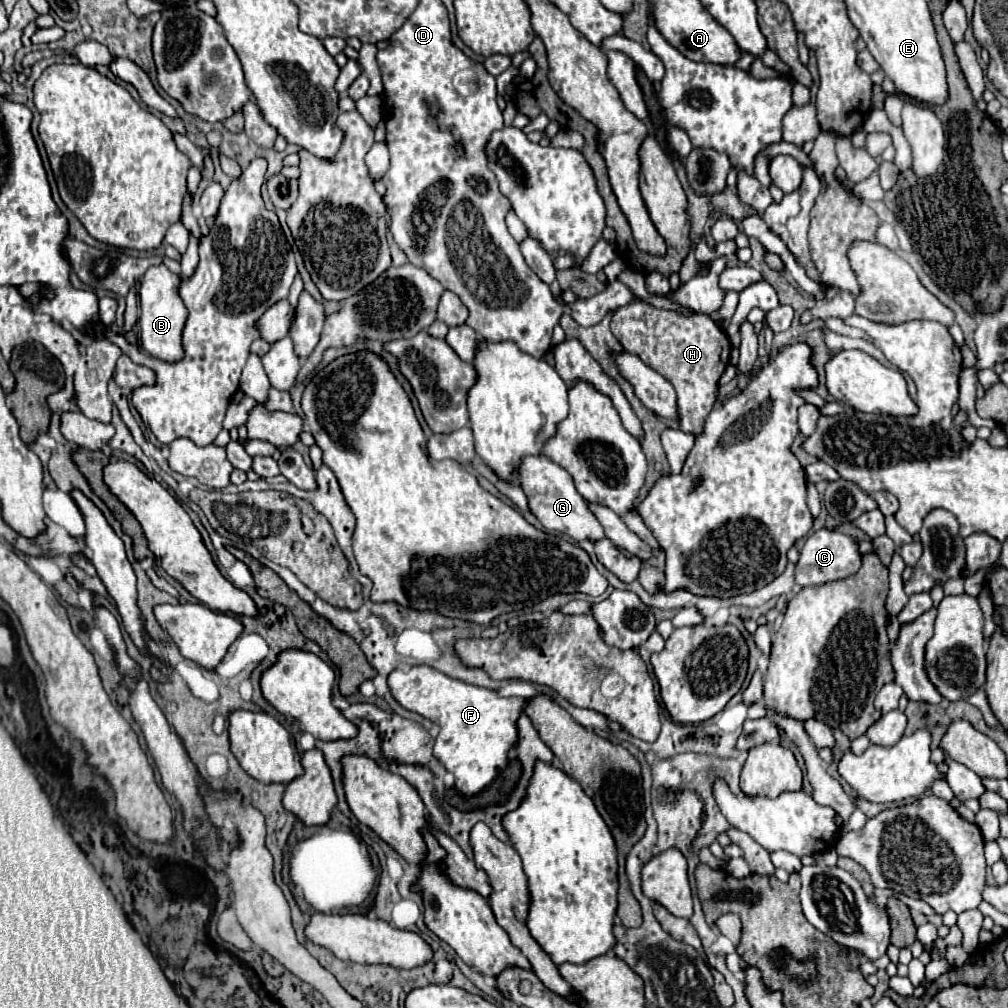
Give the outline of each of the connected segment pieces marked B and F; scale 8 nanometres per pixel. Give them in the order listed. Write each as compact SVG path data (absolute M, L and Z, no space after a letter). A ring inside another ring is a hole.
M156 265L146 271L140 281L140 301L142 301L142 315L138 321L140 329L140 347L154 359L176 363L184 357L182 349L182 329L188 317L188 309L184 307L180 295L180 275L174 275L166 269L166 265Z
M428 665L406 671L394 669L388 685L402 707L420 713L440 727L434 757L456 777L456 789L462 795L474 797L482 793L508 765L508 751L518 745L518 717L528 707L528 699L500 697L496 691L450 679Z

